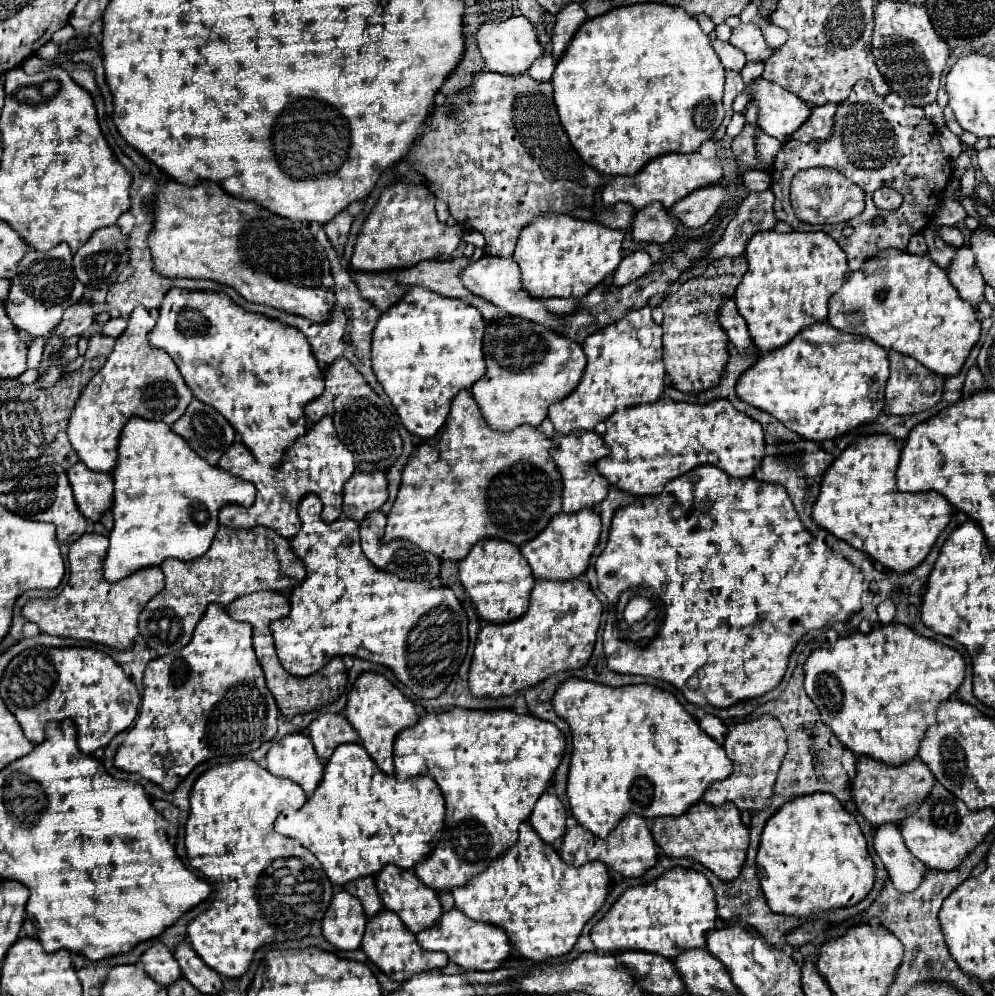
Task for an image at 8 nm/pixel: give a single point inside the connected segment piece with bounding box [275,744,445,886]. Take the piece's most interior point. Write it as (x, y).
(359, 819)

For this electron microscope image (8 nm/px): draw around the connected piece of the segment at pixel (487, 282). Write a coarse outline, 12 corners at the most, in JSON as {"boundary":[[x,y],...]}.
{"boundary":[[483,256],[461,282],[509,316],[557,330],[561,316],[521,288],[513,258]]}

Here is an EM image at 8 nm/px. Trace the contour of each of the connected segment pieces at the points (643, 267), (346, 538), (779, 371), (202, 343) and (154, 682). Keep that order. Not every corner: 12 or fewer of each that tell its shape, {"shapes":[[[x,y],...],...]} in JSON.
{"shapes":[[[643,250],[621,260],[611,280],[615,286],[635,282],[653,262]],[[299,502],[305,578],[271,624],[311,676],[383,664],[437,698],[467,654],[453,590],[377,570],[359,524]],[[829,322],[759,354],[737,396],[807,440],[883,412],[887,350]],[[171,288],[149,344],[259,464],[325,388],[299,330]],[[217,604],[147,664],[115,766],[175,790],[277,734],[251,626]]]}

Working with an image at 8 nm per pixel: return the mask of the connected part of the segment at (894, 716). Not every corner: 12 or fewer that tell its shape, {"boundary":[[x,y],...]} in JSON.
{"boundary":[[905,624],[813,650],[805,692],[853,754],[917,756],[965,660]]}

